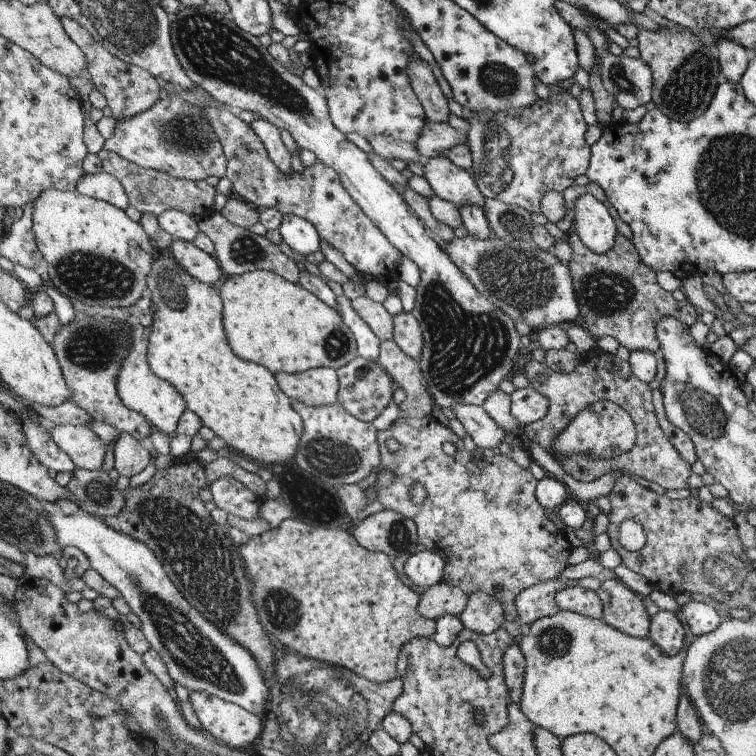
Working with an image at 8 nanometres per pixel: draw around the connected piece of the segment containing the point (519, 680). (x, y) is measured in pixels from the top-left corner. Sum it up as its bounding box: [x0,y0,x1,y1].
[502,643,527,705]

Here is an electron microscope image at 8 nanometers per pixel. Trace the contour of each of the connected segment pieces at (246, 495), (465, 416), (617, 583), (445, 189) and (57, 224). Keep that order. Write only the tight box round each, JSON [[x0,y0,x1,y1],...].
[[209,477,260,520],[452,404,506,448],[597,578,651,637],[424,155,485,208],[33,189,152,308]]

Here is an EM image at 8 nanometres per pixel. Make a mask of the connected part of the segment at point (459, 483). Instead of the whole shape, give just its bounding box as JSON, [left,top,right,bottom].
[338,415,571,621]

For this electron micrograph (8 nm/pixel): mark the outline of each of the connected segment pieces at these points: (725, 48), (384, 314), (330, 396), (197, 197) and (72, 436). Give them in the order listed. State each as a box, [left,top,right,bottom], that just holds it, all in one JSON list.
[[713,38,751,83],[351,295,393,342],[276,367,339,406],[98,149,216,220],[50,424,106,470]]

